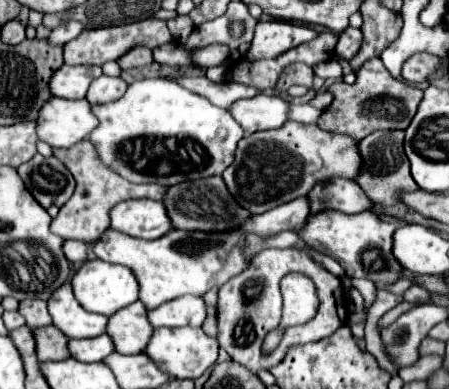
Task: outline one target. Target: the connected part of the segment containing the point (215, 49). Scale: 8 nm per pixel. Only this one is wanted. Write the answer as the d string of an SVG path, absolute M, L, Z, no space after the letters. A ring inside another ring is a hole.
M211 44L205 48L199 48L193 52L193 62L201 68L209 68L209 66L219 66L223 62L227 62L231 56L229 46L223 44Z

